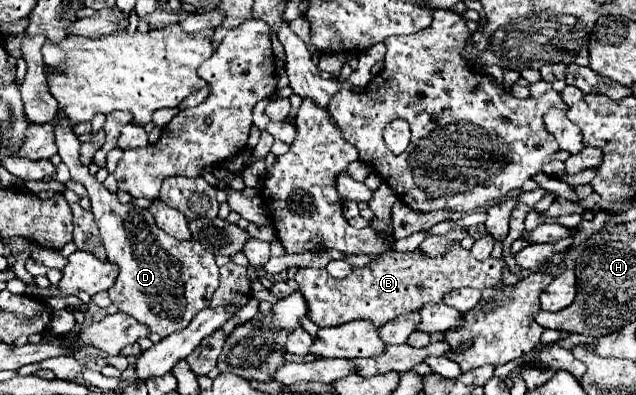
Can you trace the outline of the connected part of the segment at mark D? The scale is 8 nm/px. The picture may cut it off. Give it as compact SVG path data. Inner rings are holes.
M60 123L56 125L56 145L58 145L58 155L62 157L62 161L68 165L72 181L78 181L86 187L88 197L92 201L92 215L96 219L96 225L100 229L100 239L102 245L106 249L106 255L110 261L114 261L118 265L118 277L116 283L108 289L110 301L118 307L118 311L136 317L142 325L146 325L152 333L158 333L160 337L168 337L170 333L174 333L176 329L186 327L192 317L210 305L210 297L218 287L218 265L214 261L214 253L210 253L208 249L204 249L196 239L186 239L186 241L178 241L170 235L166 235L166 231L162 231L156 223L154 217L148 209L138 209L130 203L122 205L116 197L116 193L110 193L104 183L96 181L96 177L88 171L88 167L84 167L80 163L80 141L74 135L74 131L70 129L70 123Z

